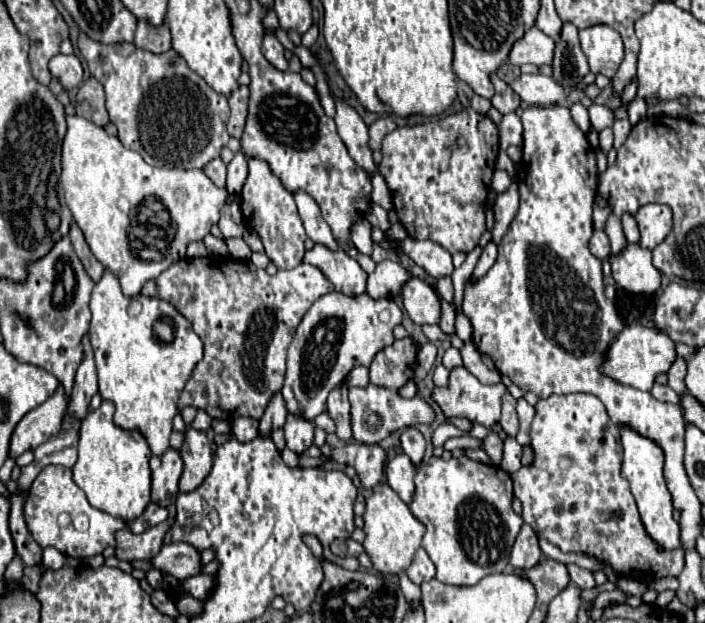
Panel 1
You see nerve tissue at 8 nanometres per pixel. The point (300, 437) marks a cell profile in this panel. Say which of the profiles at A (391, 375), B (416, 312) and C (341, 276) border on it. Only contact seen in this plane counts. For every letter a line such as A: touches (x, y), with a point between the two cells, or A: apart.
A: apart
B: apart
C: apart

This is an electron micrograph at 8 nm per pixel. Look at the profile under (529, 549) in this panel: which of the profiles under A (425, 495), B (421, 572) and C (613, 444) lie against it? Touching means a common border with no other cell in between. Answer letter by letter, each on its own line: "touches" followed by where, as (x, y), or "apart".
A: touches (513, 544)
B: apart
C: touches (532, 528)

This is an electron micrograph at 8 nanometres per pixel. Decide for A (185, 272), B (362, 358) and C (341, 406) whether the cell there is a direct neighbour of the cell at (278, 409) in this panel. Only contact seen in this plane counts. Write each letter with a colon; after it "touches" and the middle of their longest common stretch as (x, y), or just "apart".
A: touches (268, 403)
B: touches (284, 400)
C: apart

